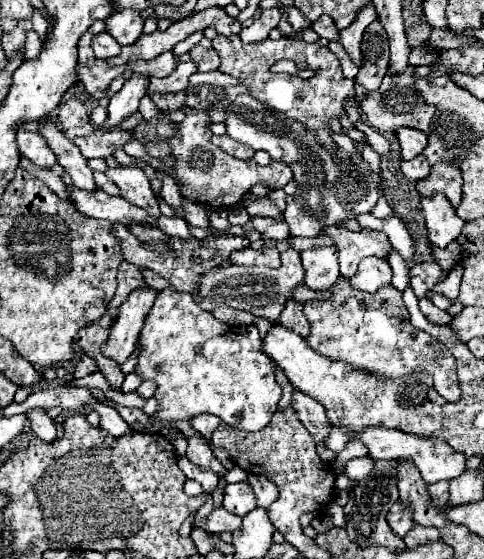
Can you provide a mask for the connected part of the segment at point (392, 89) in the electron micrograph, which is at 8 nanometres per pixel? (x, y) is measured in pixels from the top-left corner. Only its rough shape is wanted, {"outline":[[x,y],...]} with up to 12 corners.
{"outline":[[387,70],[359,102],[379,132],[431,132],[435,106],[417,92],[413,70]]}

